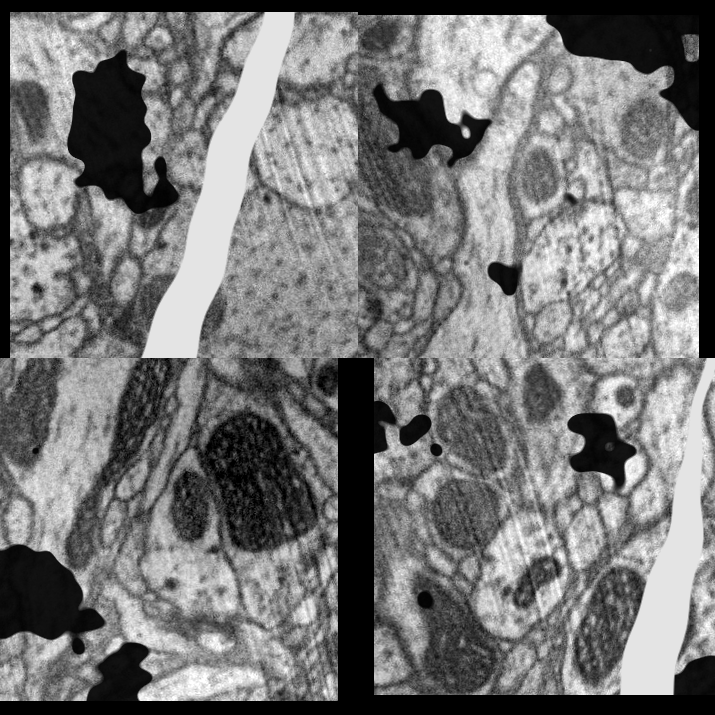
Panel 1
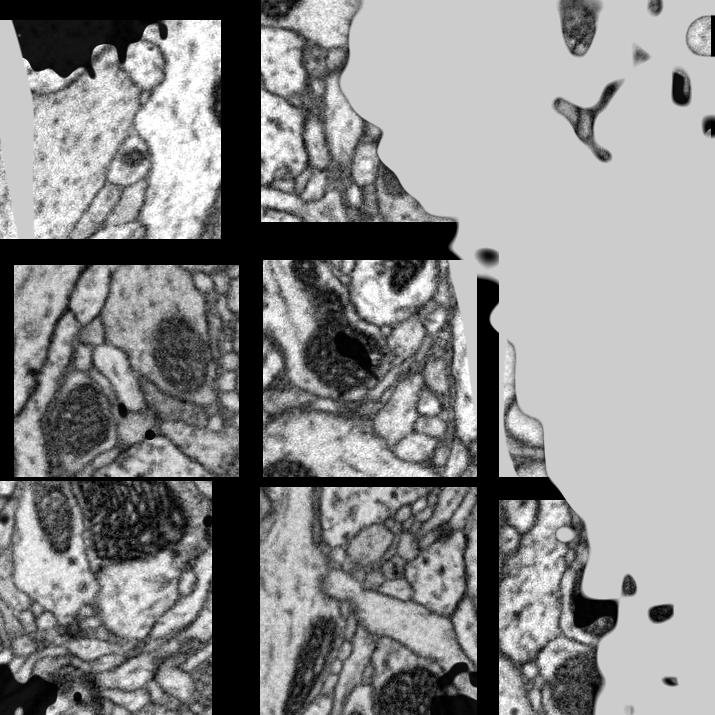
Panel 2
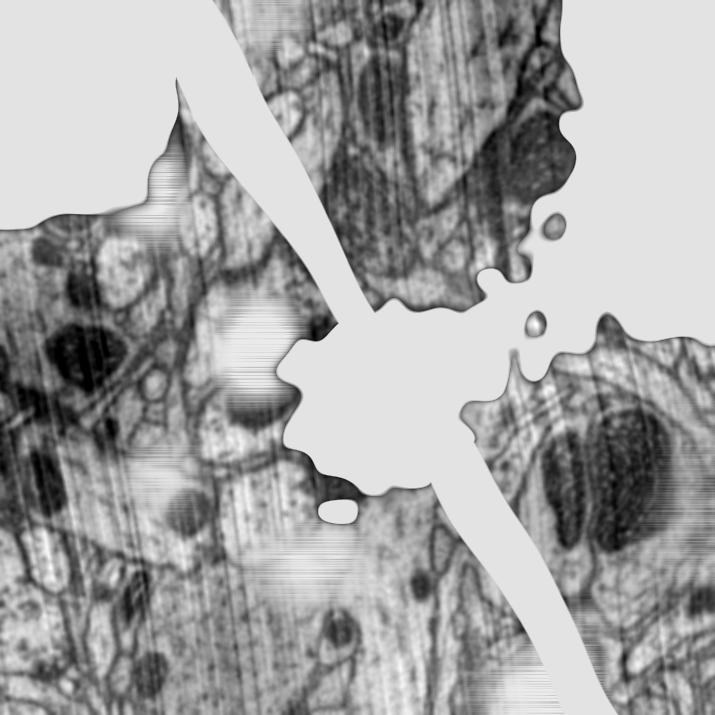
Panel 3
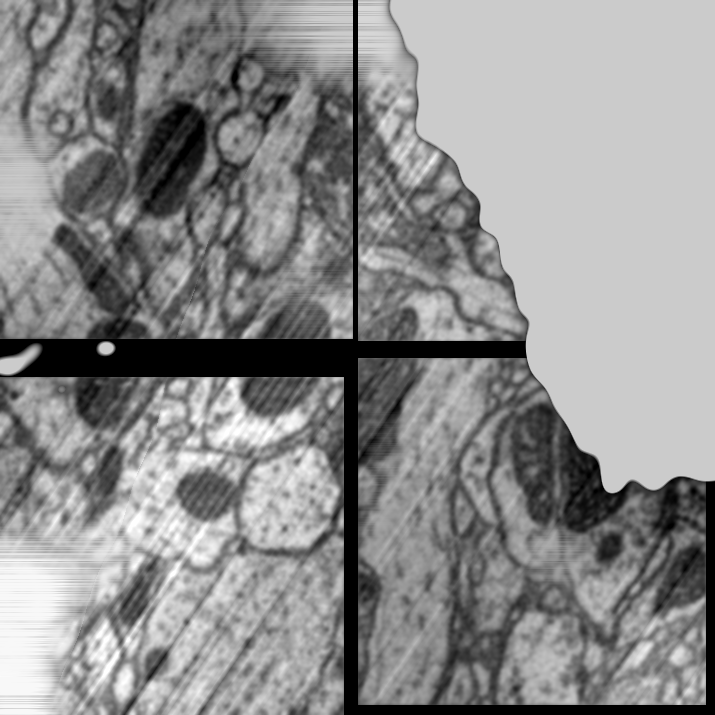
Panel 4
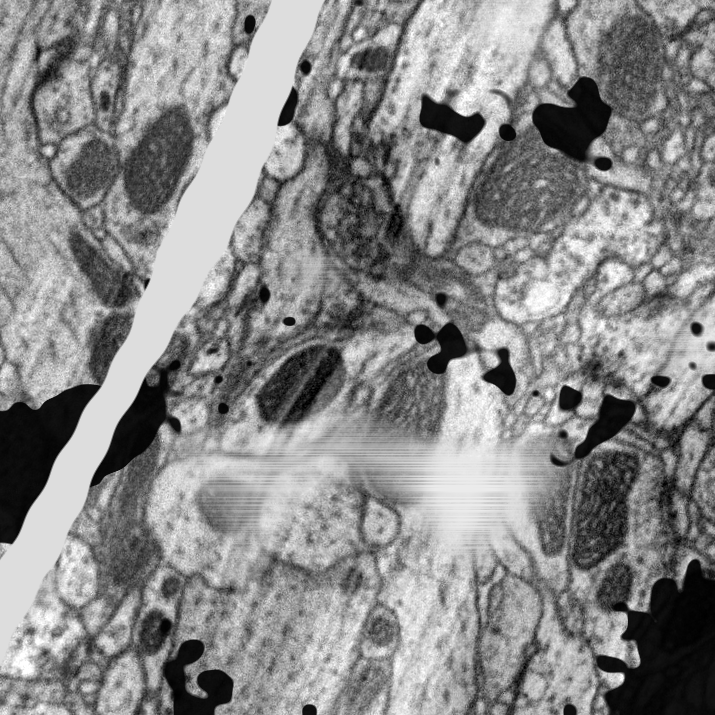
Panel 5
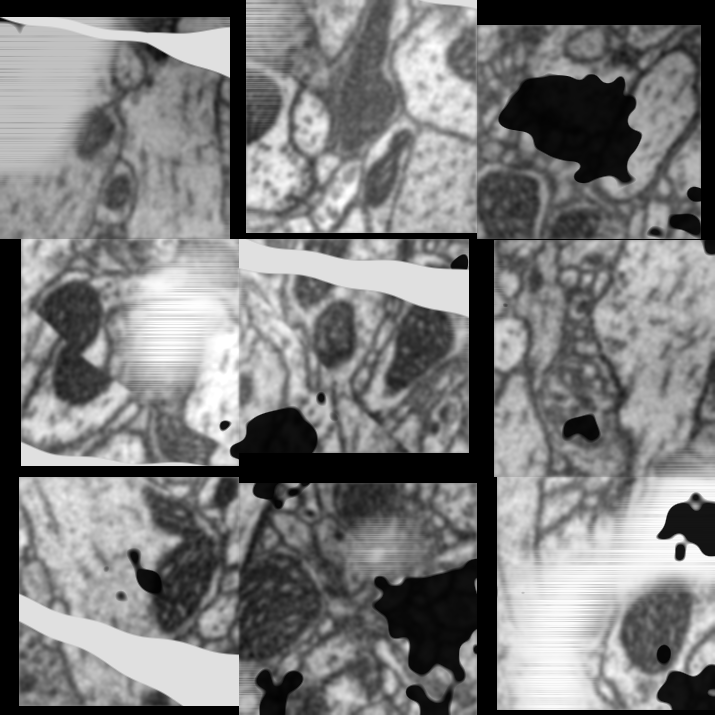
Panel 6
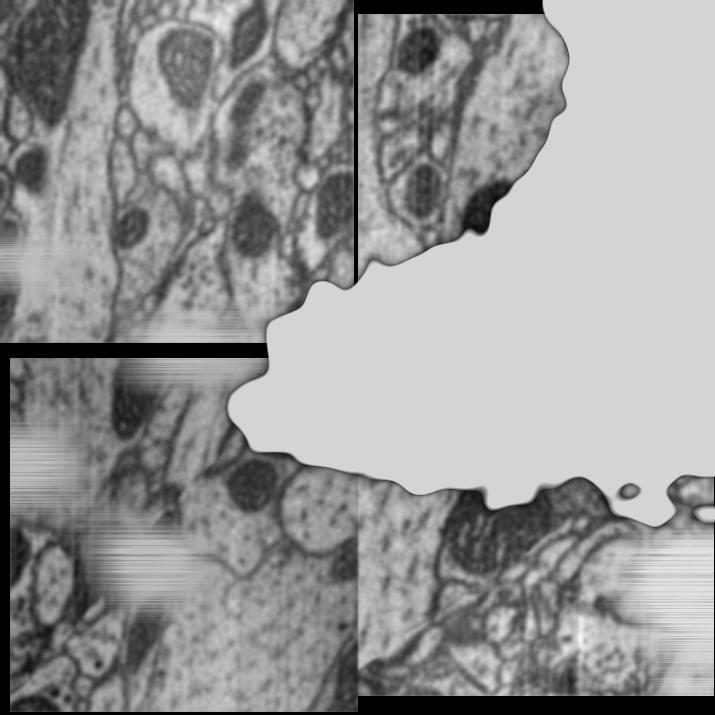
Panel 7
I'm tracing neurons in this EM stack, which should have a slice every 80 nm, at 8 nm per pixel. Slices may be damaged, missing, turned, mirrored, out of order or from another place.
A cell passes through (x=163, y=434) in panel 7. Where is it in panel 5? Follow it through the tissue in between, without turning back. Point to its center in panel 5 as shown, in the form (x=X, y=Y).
(x=187, y=416)

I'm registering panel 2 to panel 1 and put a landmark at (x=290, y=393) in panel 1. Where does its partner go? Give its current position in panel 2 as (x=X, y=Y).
(x=455, y=646)

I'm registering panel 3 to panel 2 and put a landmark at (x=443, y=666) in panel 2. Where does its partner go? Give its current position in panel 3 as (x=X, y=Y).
(x=662, y=404)

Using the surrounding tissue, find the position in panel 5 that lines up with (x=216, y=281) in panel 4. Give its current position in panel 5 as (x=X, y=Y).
(x=234, y=331)

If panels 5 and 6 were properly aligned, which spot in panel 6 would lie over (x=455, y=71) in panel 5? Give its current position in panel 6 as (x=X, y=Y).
(x=689, y=267)

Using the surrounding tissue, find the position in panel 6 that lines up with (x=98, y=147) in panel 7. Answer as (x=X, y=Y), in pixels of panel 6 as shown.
(x=207, y=104)

